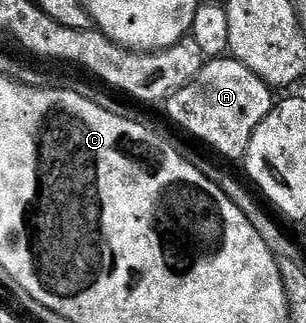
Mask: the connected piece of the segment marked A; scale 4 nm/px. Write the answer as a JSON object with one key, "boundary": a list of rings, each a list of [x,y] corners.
{"boundary":[[[210,58],[203,63],[191,84],[172,93],[164,108],[184,131],[195,136],[195,141],[203,140],[207,149],[215,148],[220,155],[241,161],[256,126],[264,122],[275,103],[276,96],[270,85],[252,74],[248,66],[233,58]]]}

